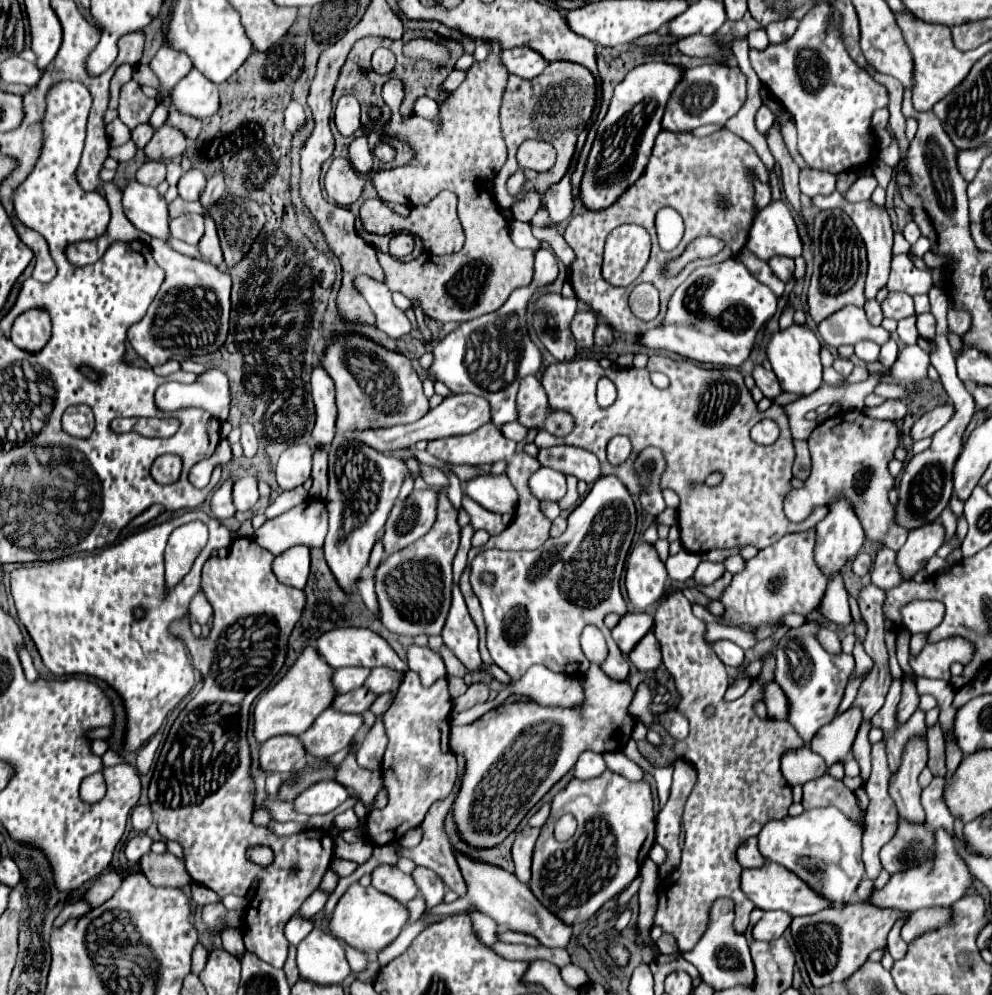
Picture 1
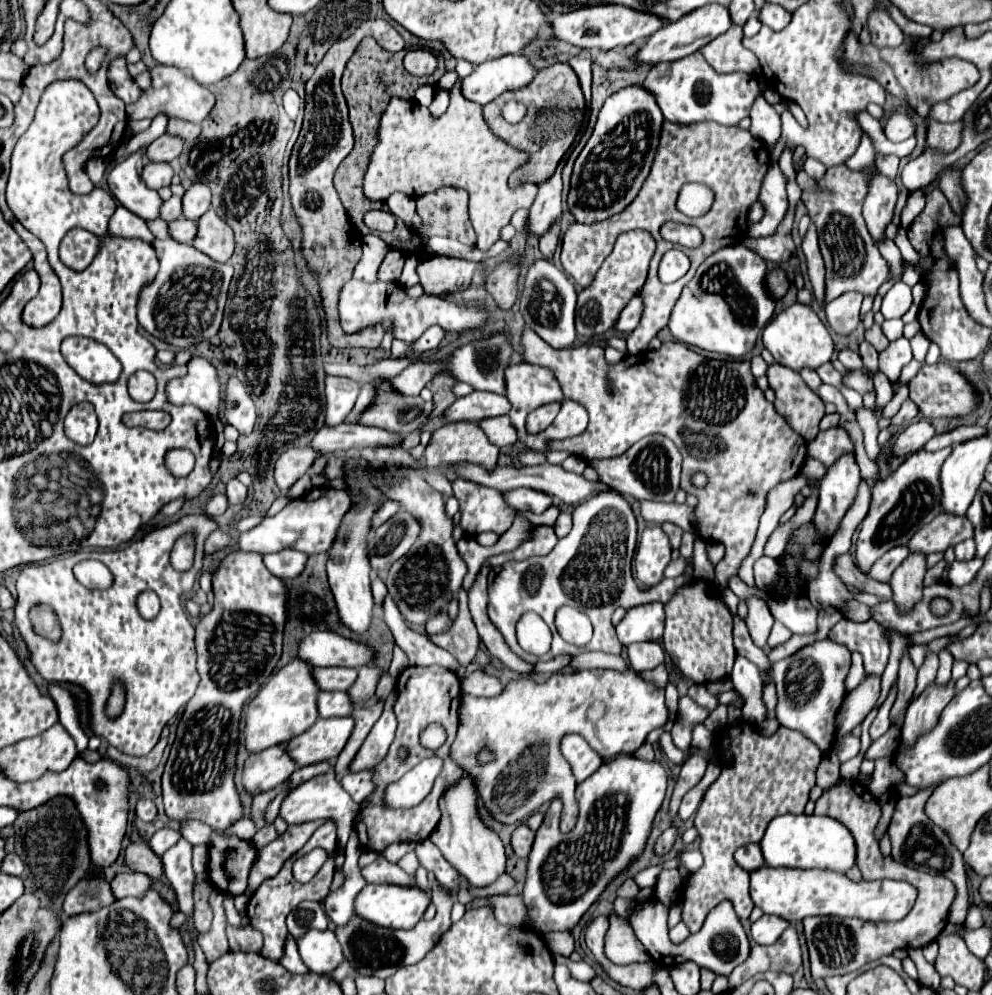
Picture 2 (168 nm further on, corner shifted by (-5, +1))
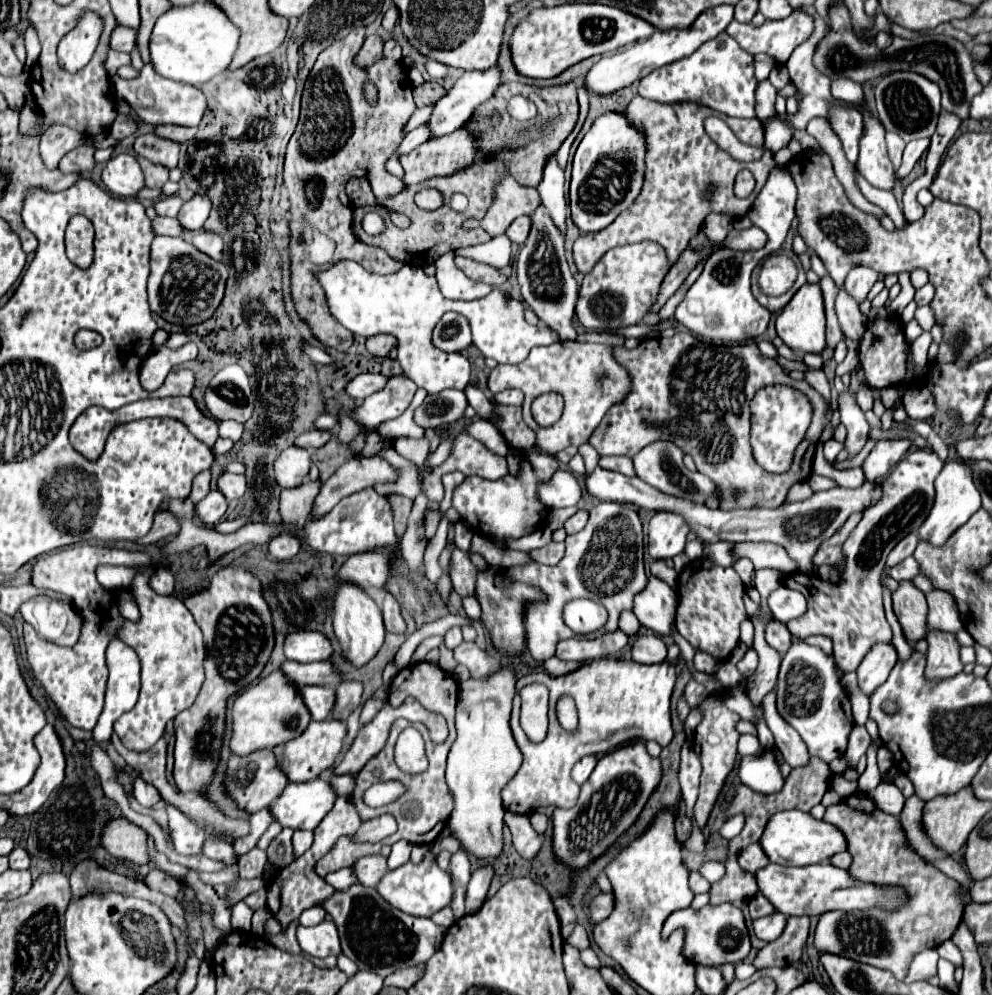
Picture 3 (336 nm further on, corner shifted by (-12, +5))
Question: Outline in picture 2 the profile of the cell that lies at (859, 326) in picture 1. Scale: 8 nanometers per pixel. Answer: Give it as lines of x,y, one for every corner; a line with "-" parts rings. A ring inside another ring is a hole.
849,292
849,294
841,294
841,298
835,298
833,302
829,302
825,306
829,326
839,334
849,334
851,330
855,330
855,326
859,322
861,300
863,300
863,294

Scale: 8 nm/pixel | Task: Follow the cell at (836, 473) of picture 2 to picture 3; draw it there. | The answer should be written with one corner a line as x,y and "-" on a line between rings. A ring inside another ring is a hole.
852,394
838,396
838,408
840,408
840,420
848,430
844,450
848,452
848,460
852,460
868,442
870,426
864,418
864,412
856,404
856,398

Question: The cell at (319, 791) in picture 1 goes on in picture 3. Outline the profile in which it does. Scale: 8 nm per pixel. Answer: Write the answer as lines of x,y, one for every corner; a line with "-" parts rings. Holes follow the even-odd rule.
314,778
308,782
290,782
272,804
272,816
292,830
314,830
332,810
338,794
330,782

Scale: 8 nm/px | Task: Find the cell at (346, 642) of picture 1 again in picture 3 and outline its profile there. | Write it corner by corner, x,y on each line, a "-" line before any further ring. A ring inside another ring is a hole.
300,630
296,634
288,634
284,654
294,662
322,662
332,654
332,644
322,632

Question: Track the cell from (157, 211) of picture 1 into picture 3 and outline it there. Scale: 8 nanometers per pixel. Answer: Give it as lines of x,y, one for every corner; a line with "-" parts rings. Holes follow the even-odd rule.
132,154
112,156
102,170
102,182
112,194
122,198
136,198
136,194
146,188
140,164

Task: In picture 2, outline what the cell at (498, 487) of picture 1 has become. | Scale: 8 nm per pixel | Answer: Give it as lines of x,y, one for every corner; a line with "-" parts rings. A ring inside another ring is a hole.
533,488
509,490
509,492
505,492
505,500
515,510
531,510
533,514
541,514
553,504
553,498
549,498
549,494
533,490

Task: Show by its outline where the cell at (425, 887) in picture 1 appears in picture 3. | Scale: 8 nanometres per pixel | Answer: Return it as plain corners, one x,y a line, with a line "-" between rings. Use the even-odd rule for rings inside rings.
362,884
352,886
348,894
336,892
322,906
336,924
348,922
348,930
338,930
342,954
354,960
358,966
360,962
364,962
364,966
372,966
372,970
368,972
376,972
382,978
390,976
396,970
412,968
426,962
440,948
446,936
444,926
438,926
432,920
410,920
408,914
390,908
388,902
384,902
374,888
366,888
-
352,954
356,954
356,958
352,958

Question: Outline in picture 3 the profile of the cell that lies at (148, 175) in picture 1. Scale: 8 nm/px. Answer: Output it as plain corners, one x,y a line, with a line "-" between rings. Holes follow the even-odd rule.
138,158
138,164
142,166
148,188
162,188
168,182
168,172
170,172
168,168
154,164
154,162
148,162
146,158

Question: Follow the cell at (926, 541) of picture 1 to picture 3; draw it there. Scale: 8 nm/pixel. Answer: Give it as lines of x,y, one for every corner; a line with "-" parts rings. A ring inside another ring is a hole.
900,582
898,590
892,594
894,600
894,612
902,624
902,630
906,634
906,640
910,644
918,642
926,634
926,596
912,584
912,582

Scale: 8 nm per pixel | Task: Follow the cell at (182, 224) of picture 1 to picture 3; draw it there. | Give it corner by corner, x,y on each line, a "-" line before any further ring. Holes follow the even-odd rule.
162,216
152,220
152,228
156,230
156,234
166,234
166,236
184,236
186,232
178,218
162,218

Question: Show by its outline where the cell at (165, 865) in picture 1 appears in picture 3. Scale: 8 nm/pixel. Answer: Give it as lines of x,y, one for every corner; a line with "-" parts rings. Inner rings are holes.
126,818
112,820
108,822
108,826
104,826
102,846
120,860
134,862
138,866
150,864
148,834
140,826
128,822

